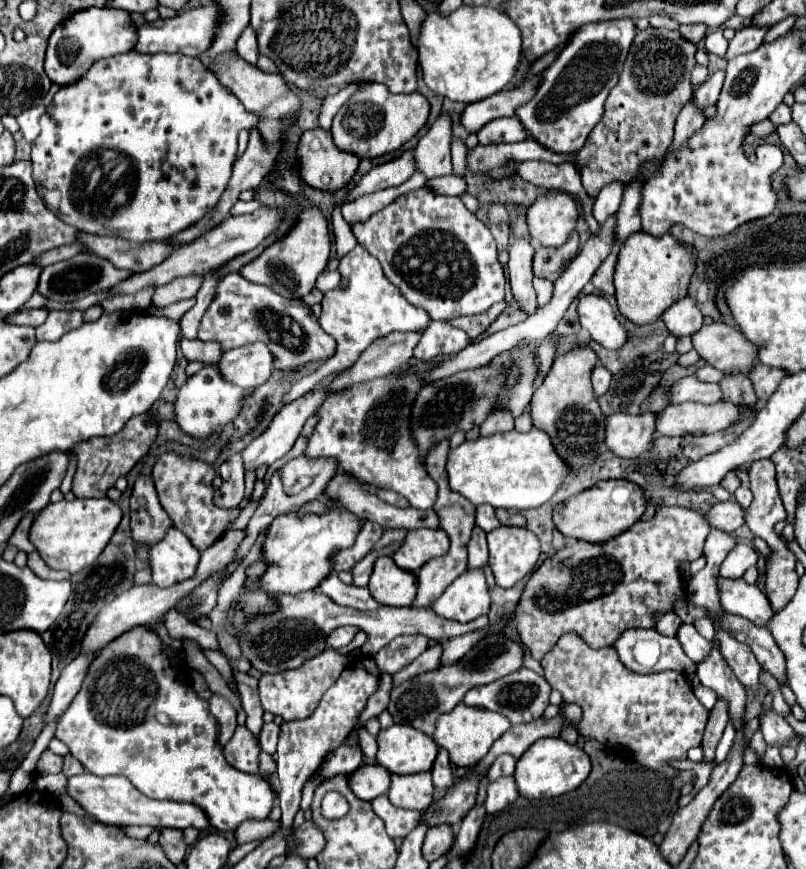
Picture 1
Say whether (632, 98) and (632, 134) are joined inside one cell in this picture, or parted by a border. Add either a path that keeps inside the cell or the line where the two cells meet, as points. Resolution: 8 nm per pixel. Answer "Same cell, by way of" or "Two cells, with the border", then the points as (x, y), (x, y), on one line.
Same cell, by way of (633, 116)

